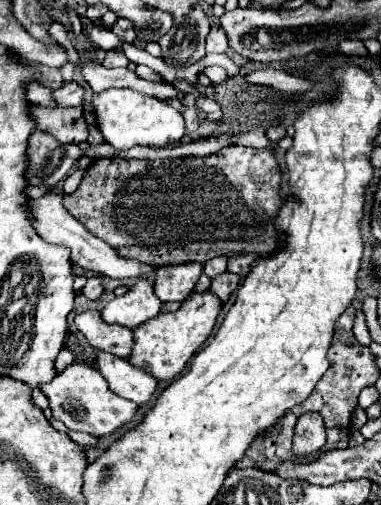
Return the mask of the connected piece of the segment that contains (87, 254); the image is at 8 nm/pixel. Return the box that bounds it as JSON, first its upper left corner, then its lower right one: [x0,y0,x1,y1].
[28,191,156,279]

